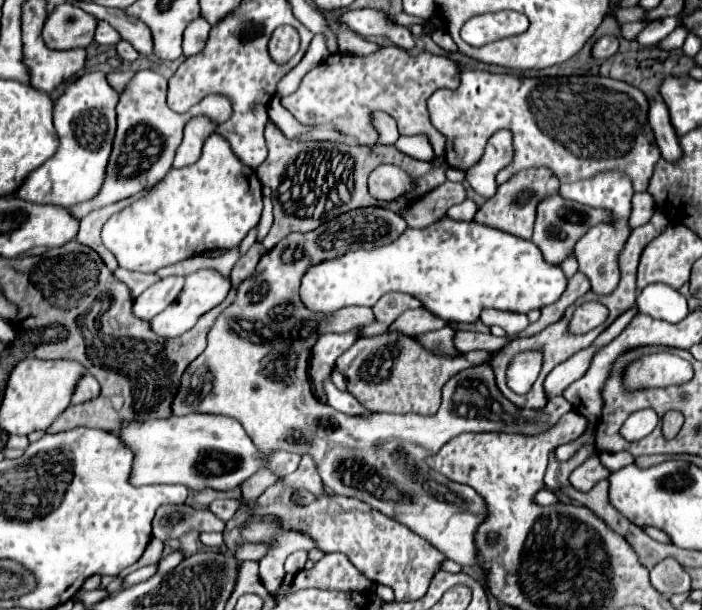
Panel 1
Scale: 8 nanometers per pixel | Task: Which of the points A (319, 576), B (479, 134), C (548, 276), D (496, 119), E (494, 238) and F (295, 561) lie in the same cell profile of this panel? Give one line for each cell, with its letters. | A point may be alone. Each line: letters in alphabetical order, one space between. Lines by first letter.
A
B D
C E
F

